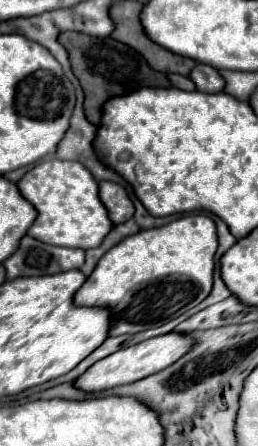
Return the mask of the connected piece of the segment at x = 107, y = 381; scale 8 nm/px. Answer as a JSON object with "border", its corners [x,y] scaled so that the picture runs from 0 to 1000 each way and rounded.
{"border":[[[651,744],[636,753],[558,762],[543,771],[473,780],[473,785],[442,789],[434,798],[411,798],[403,807],[372,812],[357,825],[341,825],[341,834],[326,834],[295,852],[295,865],[333,879],[388,879],[388,874],[419,874],[419,870],[473,865],[496,857],[527,857],[543,848],[589,843],[589,839],[667,821],[682,807],[698,807],[698,798],[721,798],[744,785],[744,771],[760,771],[760,762],[736,762],[729,749],[690,749],[690,744]]]}

